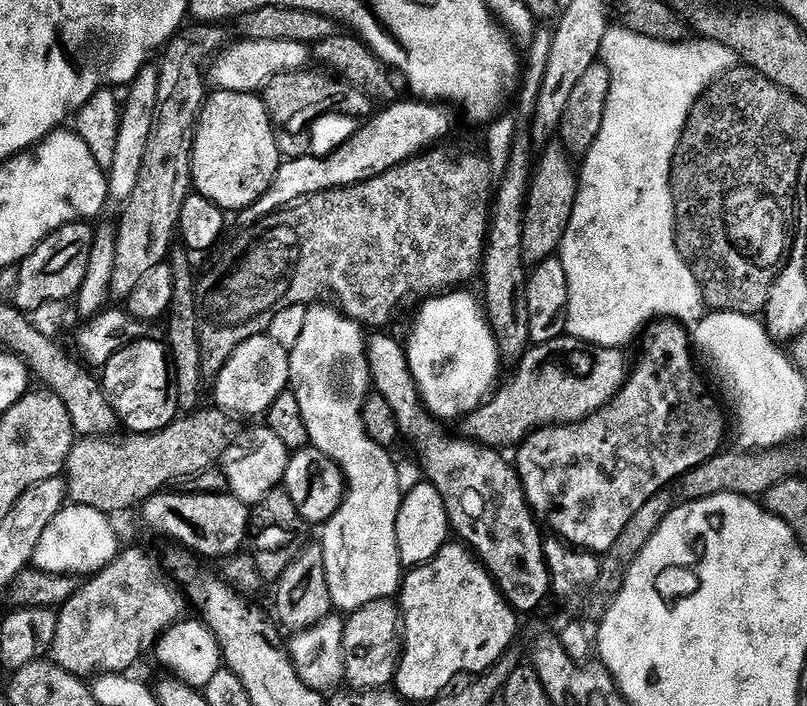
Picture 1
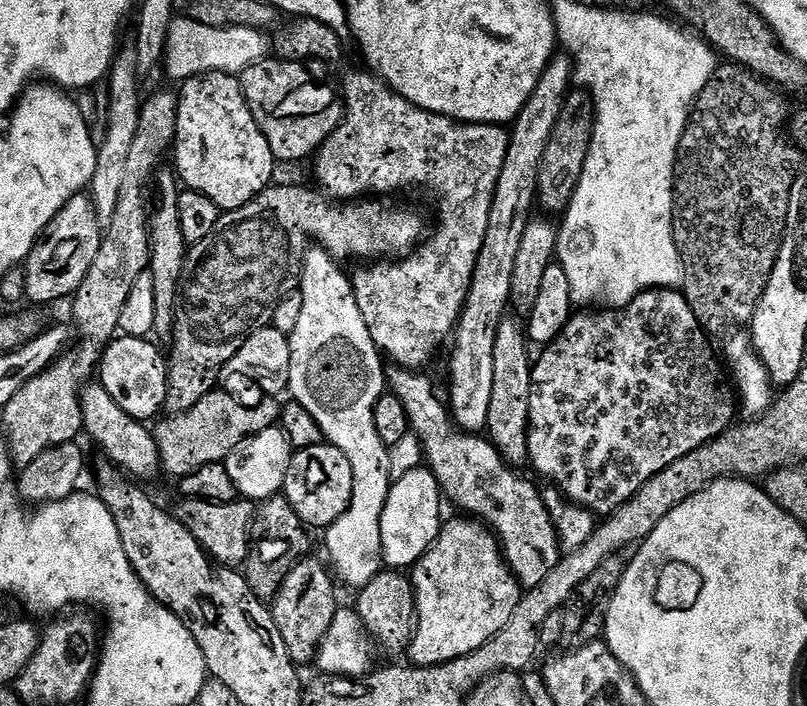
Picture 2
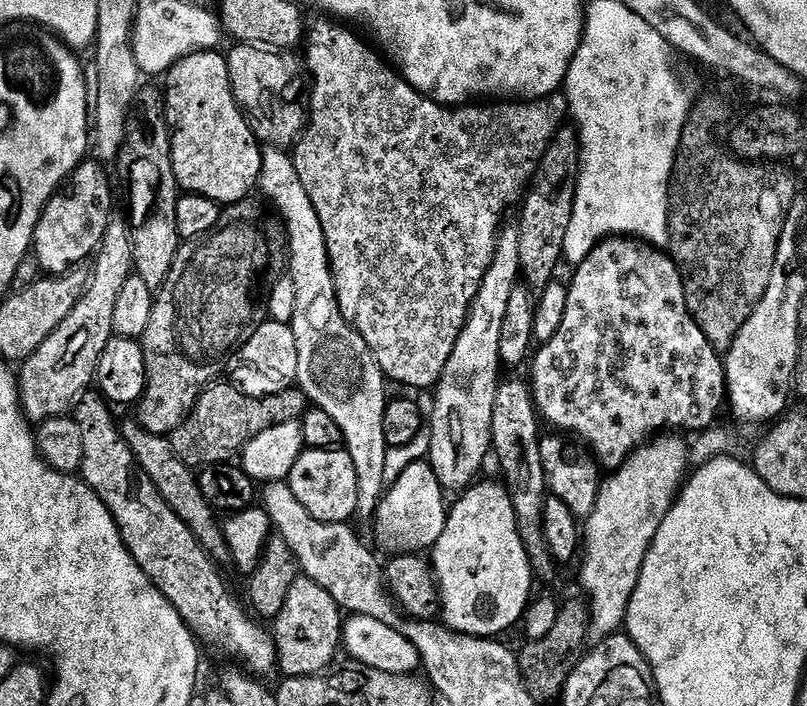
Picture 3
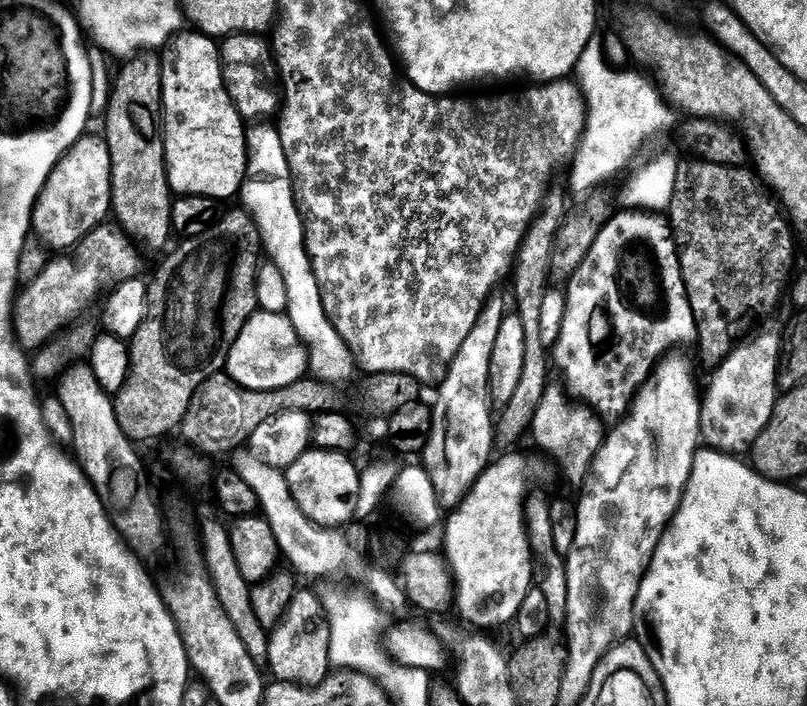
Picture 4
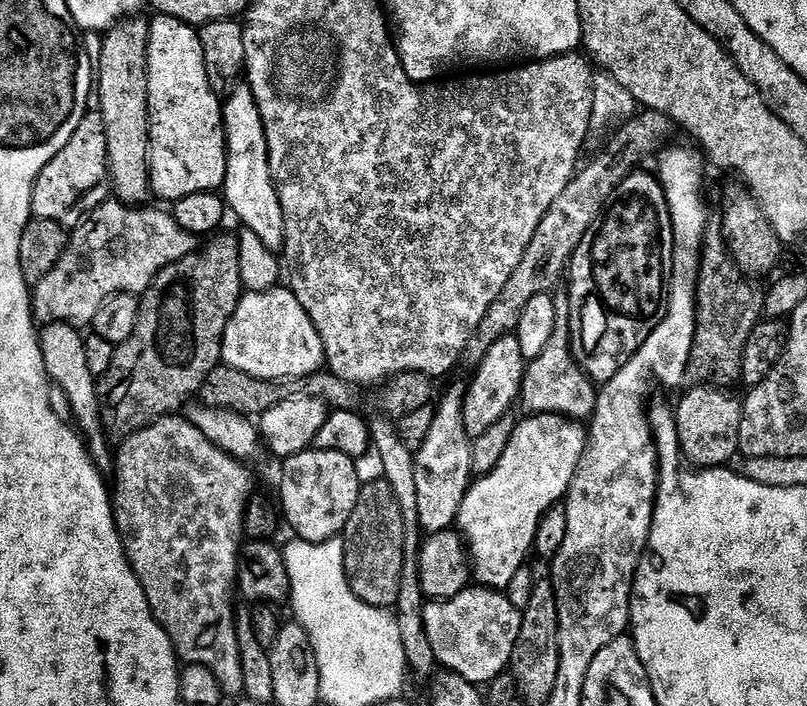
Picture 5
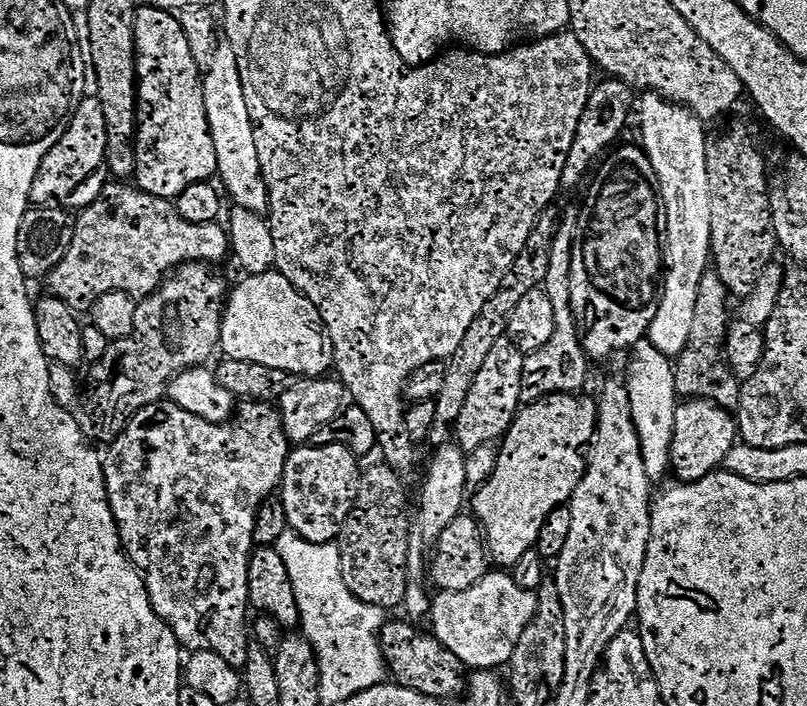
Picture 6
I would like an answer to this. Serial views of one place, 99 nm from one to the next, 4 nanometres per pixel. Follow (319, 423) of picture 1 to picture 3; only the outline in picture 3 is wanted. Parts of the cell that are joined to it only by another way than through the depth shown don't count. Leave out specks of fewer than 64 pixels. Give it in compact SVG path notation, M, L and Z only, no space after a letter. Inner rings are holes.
M284 150L265 151L260 162L258 188L259 191L264 191L265 198L280 211L279 219L286 233L286 272L292 277L296 291L296 305L293 308L293 318L290 323L298 352L296 384L309 405L321 408L339 426L343 447L350 454L354 462L354 470L358 474L360 493L357 509L359 515L368 516L368 518L375 517L382 493L386 488L384 471L388 468L388 455L390 455L382 430L384 408L390 399L389 393L384 393L385 374L376 365L376 360L372 357L372 351L368 349L366 342L357 334L355 328L346 322L346 318L340 312L336 301L336 287L332 281L332 270L328 267L328 251L324 245L324 235L320 229L318 214L310 202L310 194L306 194L306 186L302 186L298 178L295 159Z

